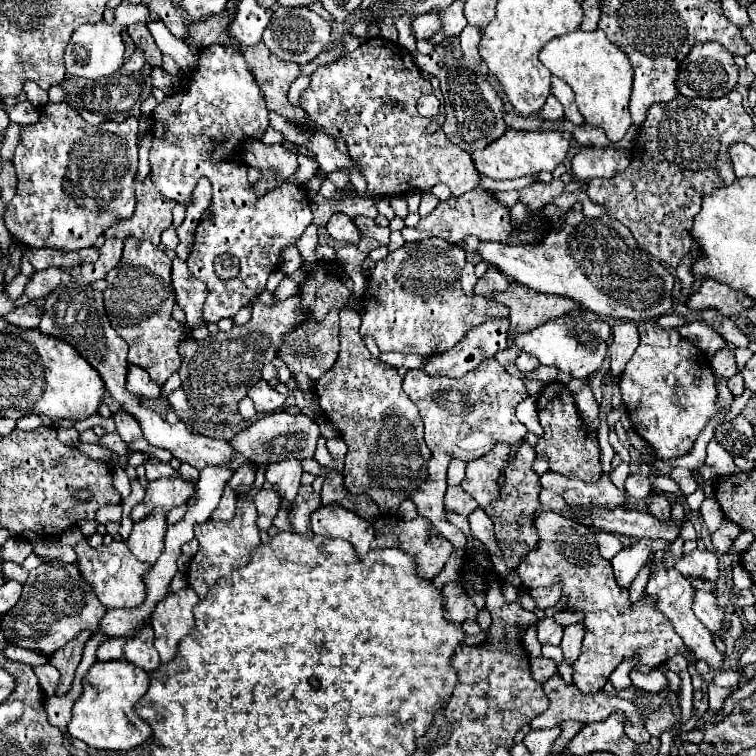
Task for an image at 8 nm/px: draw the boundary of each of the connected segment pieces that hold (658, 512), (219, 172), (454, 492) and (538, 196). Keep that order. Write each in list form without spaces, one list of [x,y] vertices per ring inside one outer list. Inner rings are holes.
[[[648,494],[644,500],[648,504],[648,512],[650,514],[654,514],[660,520],[670,518],[670,500],[666,496],[662,496],[662,494]]]
[[[208,46],[200,52],[198,64],[190,76],[188,88],[166,96],[162,104],[158,104],[152,112],[152,134],[154,144],[150,150],[150,164],[152,164],[152,180],[158,192],[178,204],[188,204],[192,198],[192,190],[196,182],[206,176],[212,182],[214,198],[210,208],[204,212],[202,222],[196,228],[194,246],[188,256],[190,272],[200,278],[208,288],[208,298],[204,302],[204,320],[208,324],[218,324],[222,318],[234,318],[234,314],[250,304],[266,286],[268,274],[276,270],[278,256],[286,246],[296,244],[302,232],[312,224],[312,210],[308,206],[306,192],[296,184],[284,184],[270,194],[256,196],[250,182],[246,180],[248,166],[238,164],[232,160],[232,154],[238,150],[240,142],[250,136],[260,136],[268,128],[268,110],[266,100],[250,74],[244,56],[234,46]],[[220,254],[232,254],[240,262],[240,272],[232,280],[220,280],[214,272],[214,260]]]
[[[450,486],[444,494],[444,510],[446,512],[454,512],[460,516],[468,516],[478,508],[478,502],[474,498],[470,498],[470,494],[466,494],[460,486]]]
[[[554,178],[550,184],[542,184],[542,182],[534,182],[530,186],[526,186],[520,192],[520,200],[524,204],[528,204],[530,210],[540,210],[544,208],[552,198],[556,198],[558,194],[564,192],[564,182],[560,178]]]

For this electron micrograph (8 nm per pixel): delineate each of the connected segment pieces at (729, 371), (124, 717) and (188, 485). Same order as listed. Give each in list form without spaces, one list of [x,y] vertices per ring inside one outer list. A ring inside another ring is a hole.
[[[724,348],[720,350],[718,354],[712,356],[712,368],[716,374],[724,376],[724,378],[732,378],[738,368],[736,368],[736,358],[734,358],[734,352],[730,348]]]
[[[108,660],[94,662],[92,668],[82,678],[82,694],[72,706],[72,720],[68,722],[68,732],[86,742],[90,748],[98,750],[130,750],[150,738],[150,726],[134,714],[134,702],[146,694],[150,686],[148,674],[126,662]]]
[[[178,472],[170,478],[158,478],[148,484],[146,498],[134,506],[130,518],[132,522],[138,522],[150,512],[154,512],[156,506],[170,512],[174,506],[180,506],[182,502],[186,502],[192,496],[192,492],[194,492],[194,482],[184,480]]]

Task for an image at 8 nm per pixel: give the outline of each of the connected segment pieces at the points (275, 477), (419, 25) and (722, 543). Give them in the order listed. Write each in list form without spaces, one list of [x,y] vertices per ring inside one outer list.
[[[290,460],[290,462],[276,462],[270,464],[266,470],[266,480],[274,486],[278,486],[280,502],[284,508],[290,508],[298,488],[300,488],[300,476],[302,476],[302,464],[300,460]]]
[[[432,10],[430,14],[416,16],[414,22],[412,22],[412,28],[414,28],[416,40],[420,40],[420,38],[432,38],[442,28],[442,20],[440,20],[438,12]]]
[[[722,522],[720,524],[720,528],[712,534],[712,544],[714,544],[714,548],[718,550],[718,552],[728,552],[730,548],[732,548],[732,542],[736,540],[736,536],[740,534],[740,530],[738,530],[738,526],[734,526],[734,522]]]

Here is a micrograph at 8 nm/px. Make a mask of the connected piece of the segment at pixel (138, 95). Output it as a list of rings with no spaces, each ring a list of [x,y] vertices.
[[[136,50],[124,64],[118,68],[118,74],[112,74],[108,78],[98,78],[94,82],[86,78],[64,78],[62,88],[66,92],[66,102],[76,108],[76,112],[90,124],[100,124],[106,120],[124,122],[126,118],[140,116],[140,106],[146,100],[146,96],[152,92],[150,84],[150,72],[152,68],[144,62],[142,50]]]

